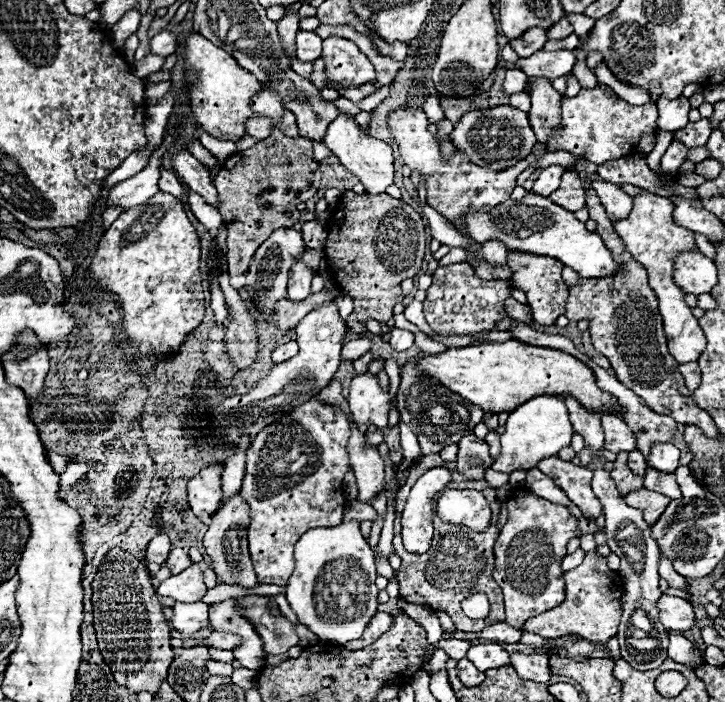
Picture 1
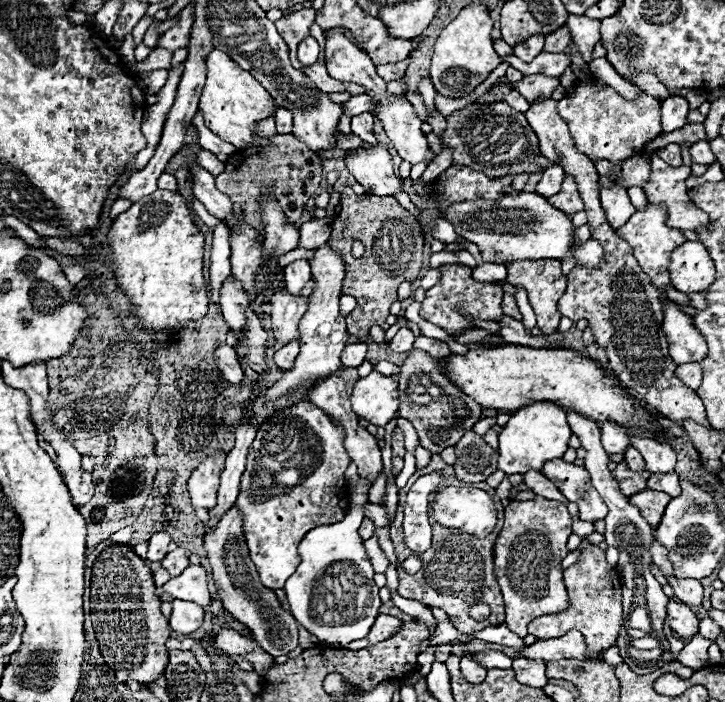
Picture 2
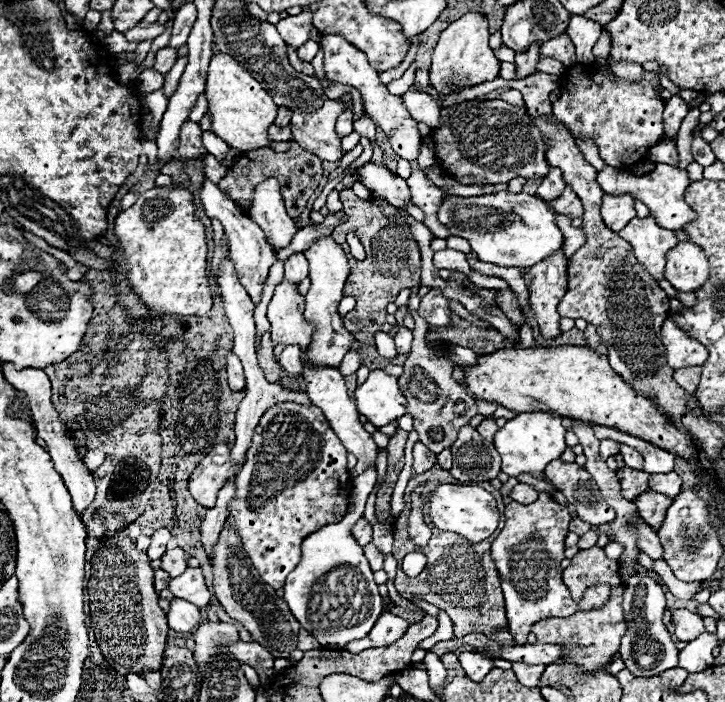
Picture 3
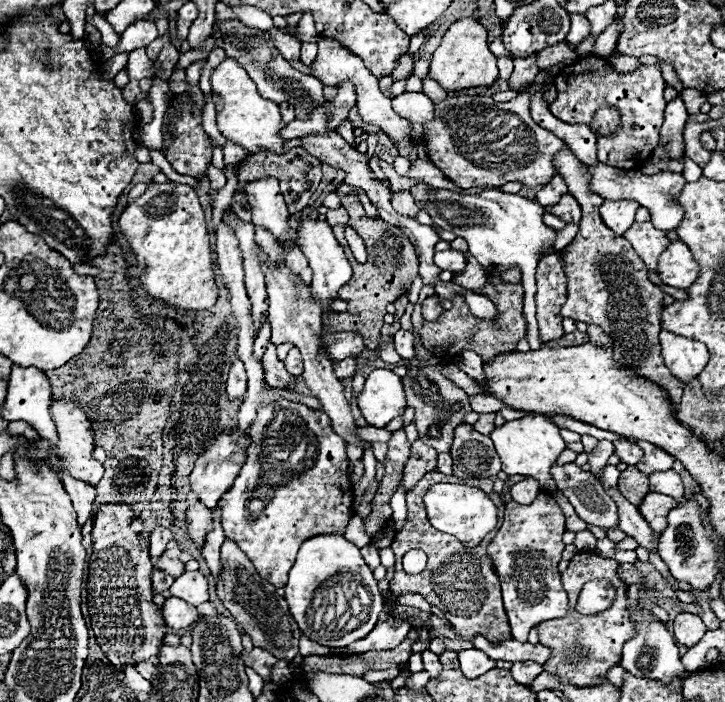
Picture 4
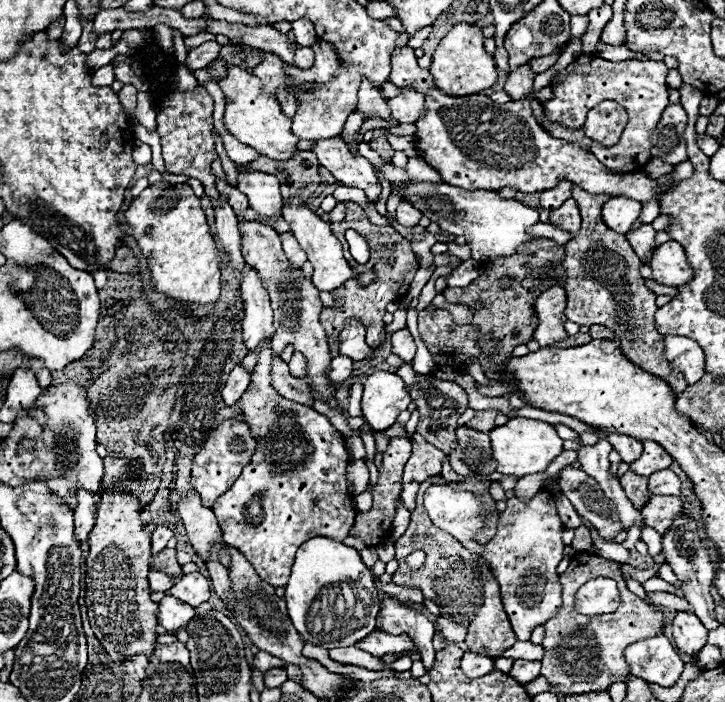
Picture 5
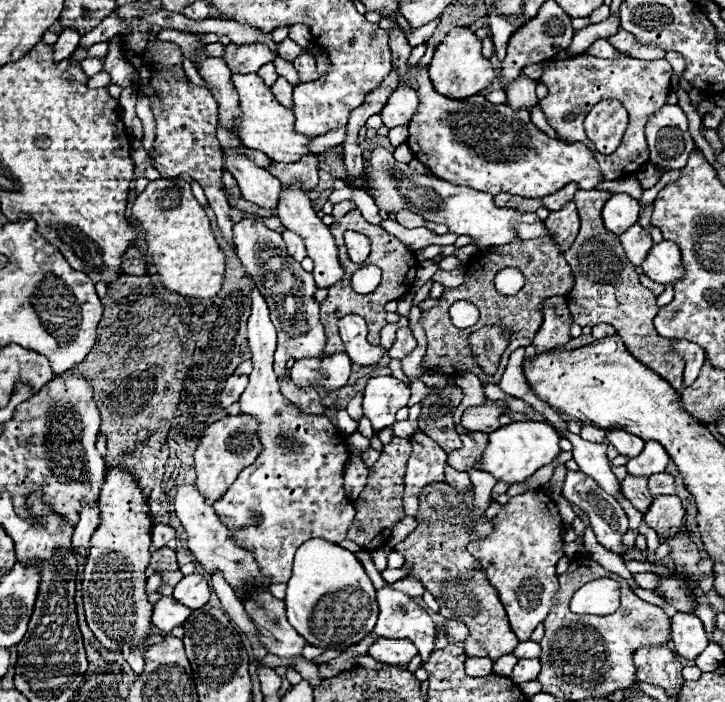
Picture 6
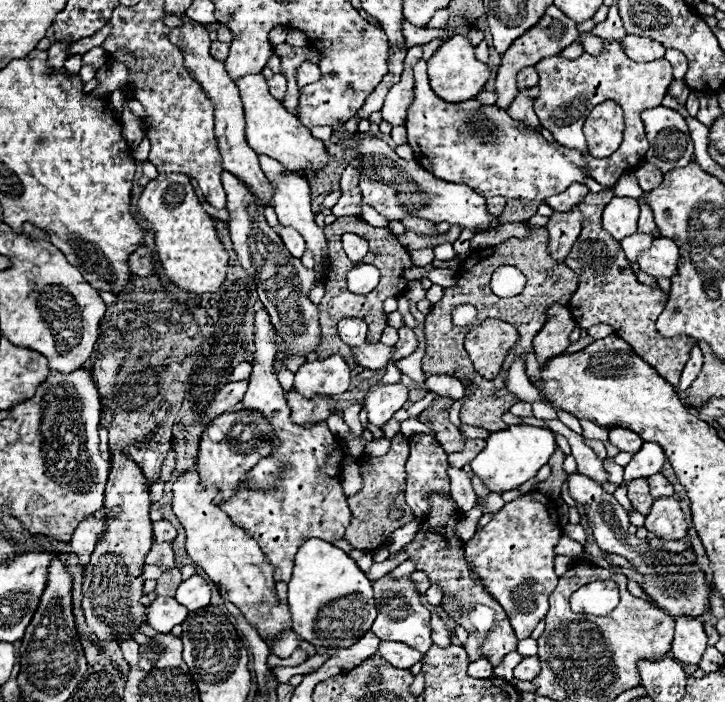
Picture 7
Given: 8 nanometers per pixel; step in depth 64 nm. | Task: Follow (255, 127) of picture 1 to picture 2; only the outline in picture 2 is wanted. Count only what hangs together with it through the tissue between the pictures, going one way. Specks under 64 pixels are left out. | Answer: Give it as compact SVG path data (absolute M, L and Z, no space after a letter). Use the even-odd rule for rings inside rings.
M272 116L260 120L258 126L256 126L256 134L258 134L260 138L270 138L274 132L276 132L276 128L274 128L274 118L272 118Z

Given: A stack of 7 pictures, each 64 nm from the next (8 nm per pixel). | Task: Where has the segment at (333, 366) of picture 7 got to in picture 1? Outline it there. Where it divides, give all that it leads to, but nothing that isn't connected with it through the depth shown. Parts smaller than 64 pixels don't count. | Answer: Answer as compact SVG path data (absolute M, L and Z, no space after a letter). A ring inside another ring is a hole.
M358 338L358 340L346 342L344 348L342 348L342 358L354 362L354 360L360 358L362 354L366 354L366 352L370 350L370 346L372 346L372 340L370 340L370 338ZM294 340L282 344L282 346L276 346L274 352L272 352L272 362L284 362L284 360L290 360L294 354L298 352L298 344Z

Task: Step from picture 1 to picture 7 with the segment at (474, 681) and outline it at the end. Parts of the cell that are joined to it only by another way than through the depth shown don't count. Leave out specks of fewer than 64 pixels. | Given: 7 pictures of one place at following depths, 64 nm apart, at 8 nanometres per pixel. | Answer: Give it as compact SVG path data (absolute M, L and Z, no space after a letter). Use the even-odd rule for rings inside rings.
M480 658L476 662L468 664L468 674L472 678L490 678L492 676L492 664L486 658Z

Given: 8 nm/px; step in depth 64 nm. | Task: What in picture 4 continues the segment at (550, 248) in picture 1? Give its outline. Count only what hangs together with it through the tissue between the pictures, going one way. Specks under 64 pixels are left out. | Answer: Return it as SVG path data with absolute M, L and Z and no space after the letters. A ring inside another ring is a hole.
M432 188L434 202L426 206L426 212L432 216L434 224L456 232L470 246L470 254L482 266L518 266L524 274L524 316L528 320L528 342L530 348L540 348L536 306L534 306L534 270L540 260L540 252L554 248L556 230L544 224L544 206L534 200L528 200L520 194L506 194L502 190L486 190L478 196L462 196L450 190Z

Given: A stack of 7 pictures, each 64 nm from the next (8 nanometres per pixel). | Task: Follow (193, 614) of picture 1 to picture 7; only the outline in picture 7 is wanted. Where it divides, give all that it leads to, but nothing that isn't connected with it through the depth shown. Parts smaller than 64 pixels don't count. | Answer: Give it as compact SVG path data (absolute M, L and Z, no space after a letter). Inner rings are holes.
M158 596L146 608L146 624L160 634L168 634L176 624L182 624L186 616L188 616L188 610L168 596Z

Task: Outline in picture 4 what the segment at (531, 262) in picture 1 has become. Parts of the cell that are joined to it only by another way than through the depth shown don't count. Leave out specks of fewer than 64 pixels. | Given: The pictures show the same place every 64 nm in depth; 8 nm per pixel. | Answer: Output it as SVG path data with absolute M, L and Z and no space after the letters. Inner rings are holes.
M562 254L542 256L536 268L536 306L540 340L550 342L564 336L560 306L566 302L566 274L562 268Z

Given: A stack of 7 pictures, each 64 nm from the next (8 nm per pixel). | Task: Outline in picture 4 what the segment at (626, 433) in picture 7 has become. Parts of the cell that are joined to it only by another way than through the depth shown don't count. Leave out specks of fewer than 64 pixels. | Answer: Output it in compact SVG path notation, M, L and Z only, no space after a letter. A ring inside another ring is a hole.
M616 440L614 446L616 446L616 456L622 462L626 462L628 466L636 466L642 460L642 450L638 446L634 446L632 442L628 442L628 440L624 440L624 442Z

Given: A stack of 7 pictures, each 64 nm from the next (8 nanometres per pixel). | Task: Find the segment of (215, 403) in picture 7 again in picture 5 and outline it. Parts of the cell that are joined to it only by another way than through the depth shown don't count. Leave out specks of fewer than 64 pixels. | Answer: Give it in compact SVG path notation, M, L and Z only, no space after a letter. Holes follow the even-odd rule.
M242 364L234 366L232 372L230 372L230 376L228 376L228 380L226 380L224 392L222 392L226 406L232 406L234 402L238 402L240 396L246 392L248 384L250 384L250 374L242 368Z

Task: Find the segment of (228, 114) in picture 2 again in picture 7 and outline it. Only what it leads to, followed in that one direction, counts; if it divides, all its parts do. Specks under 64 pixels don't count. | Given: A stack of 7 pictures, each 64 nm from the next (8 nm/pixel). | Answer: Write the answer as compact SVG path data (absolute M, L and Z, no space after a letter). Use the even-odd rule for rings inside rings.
M248 74L236 80L236 86L240 88L240 98L244 102L244 114L246 114L246 142L256 154L266 154L278 162L282 162L286 168L302 168L308 166L310 170L318 172L328 164L330 154L322 146L320 140L312 138L308 130L302 130L298 126L298 118L290 114L270 92L266 86L266 80L262 74Z

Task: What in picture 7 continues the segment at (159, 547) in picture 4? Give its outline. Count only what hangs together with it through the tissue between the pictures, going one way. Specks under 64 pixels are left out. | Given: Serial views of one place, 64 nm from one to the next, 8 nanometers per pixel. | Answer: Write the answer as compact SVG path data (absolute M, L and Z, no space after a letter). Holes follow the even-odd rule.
M168 520L154 522L154 542L172 542L176 538L176 528Z

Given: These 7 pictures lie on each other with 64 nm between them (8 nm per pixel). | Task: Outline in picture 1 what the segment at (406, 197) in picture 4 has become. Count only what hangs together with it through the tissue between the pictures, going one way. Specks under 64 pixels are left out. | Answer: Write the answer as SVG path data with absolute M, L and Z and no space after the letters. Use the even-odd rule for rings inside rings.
M340 110L338 116L328 124L322 142L342 160L342 164L354 176L360 178L360 182L364 184L366 192L370 192L370 194L382 194L394 182L394 168L392 168L394 156L392 156L392 146L388 146L382 140L364 136L362 130L354 124L354 116L350 116L350 114L346 114L346 112Z

